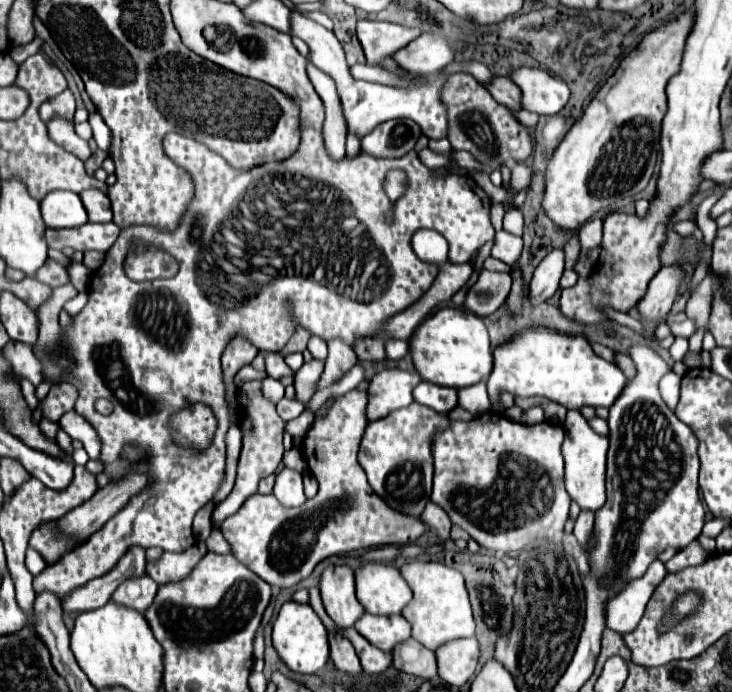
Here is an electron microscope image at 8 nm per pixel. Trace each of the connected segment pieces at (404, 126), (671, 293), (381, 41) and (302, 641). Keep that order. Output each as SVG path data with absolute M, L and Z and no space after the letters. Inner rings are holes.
M388 120L362 138L362 150L378 158L400 158L414 150L420 136L422 130L414 120Z
M662 266L650 280L644 298L636 306L642 318L644 336L656 336L656 328L662 324L662 318L666 318L676 300L680 280L682 272L678 266Z
M358 20L356 32L368 64L378 64L382 58L394 54L420 36L418 28L404 28L402 24L378 20Z
M286 602L282 604L278 618L272 626L272 642L278 652L278 656L286 662L286 666L292 672L300 674L316 674L326 666L330 646L328 646L328 632L318 618L318 614L312 610L310 604L298 604L298 602Z

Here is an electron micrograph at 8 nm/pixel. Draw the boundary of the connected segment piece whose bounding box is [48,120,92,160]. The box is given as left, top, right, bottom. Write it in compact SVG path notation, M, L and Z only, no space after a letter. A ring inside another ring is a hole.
M52 120L52 122L48 122L48 134L52 136L52 140L56 144L60 144L66 150L70 150L80 160L88 160L92 156L92 150L88 146L88 142L82 140L66 120Z

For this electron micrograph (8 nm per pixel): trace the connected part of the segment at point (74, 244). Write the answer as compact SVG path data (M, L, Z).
M114 222L108 224L84 224L80 228L64 228L64 230L46 230L46 242L48 248L54 250L64 250L64 248L74 248L74 250L98 250L98 252L108 252L112 244L116 242L120 234L120 228Z

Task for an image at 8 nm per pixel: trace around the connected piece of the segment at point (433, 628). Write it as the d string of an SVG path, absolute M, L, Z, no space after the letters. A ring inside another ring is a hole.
M408 562L400 568L404 580L414 592L412 602L402 610L402 616L412 624L412 638L430 650L456 640L474 636L474 616L468 600L464 576L440 562Z

